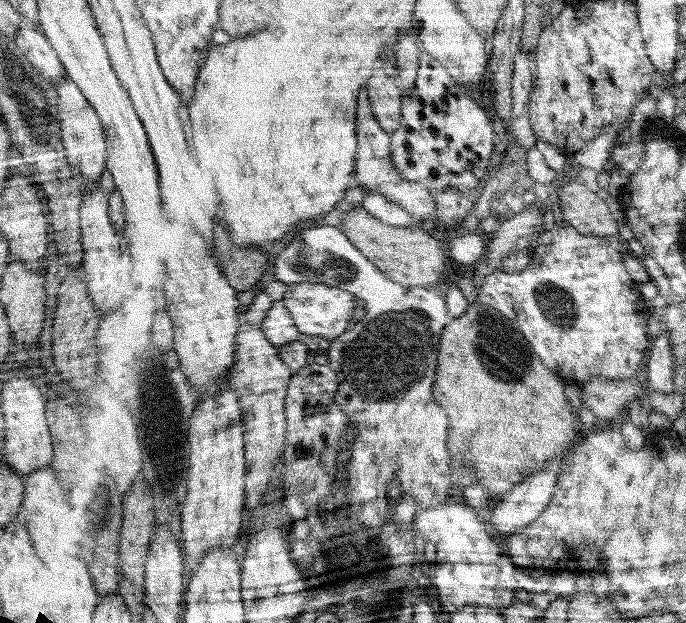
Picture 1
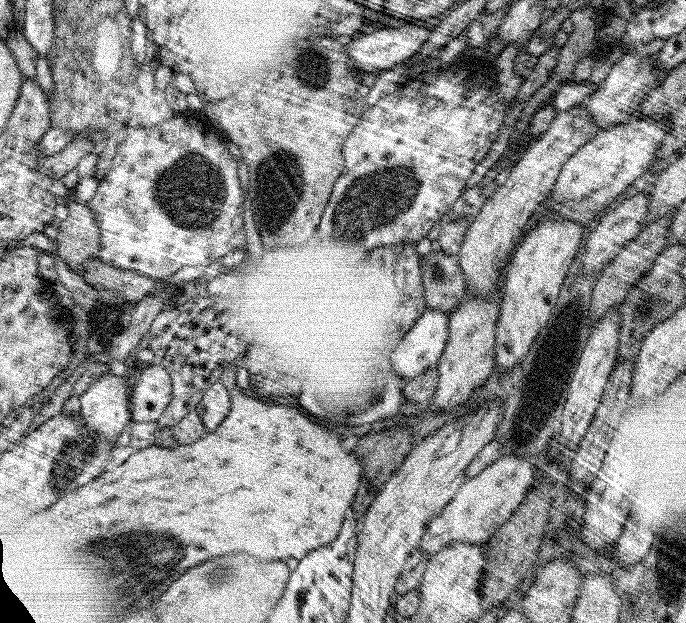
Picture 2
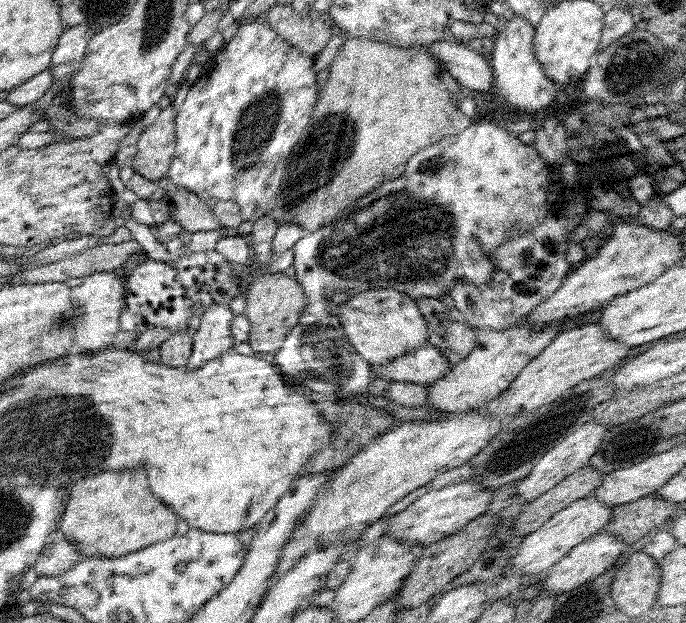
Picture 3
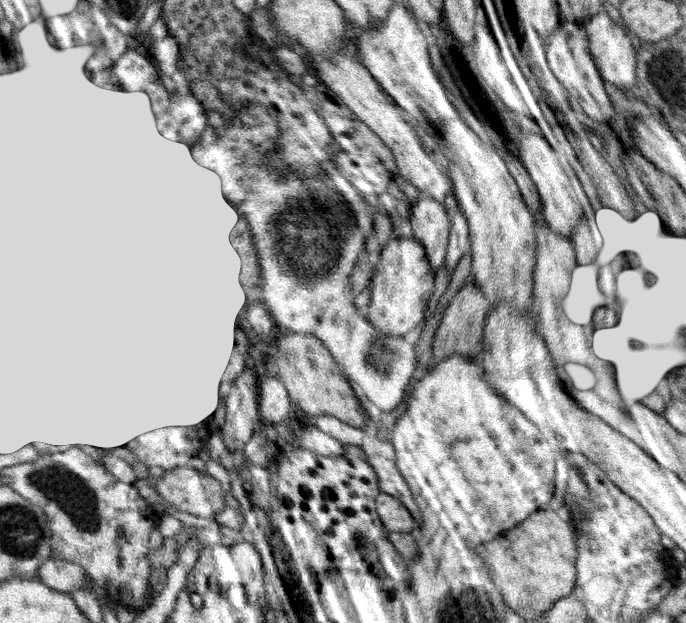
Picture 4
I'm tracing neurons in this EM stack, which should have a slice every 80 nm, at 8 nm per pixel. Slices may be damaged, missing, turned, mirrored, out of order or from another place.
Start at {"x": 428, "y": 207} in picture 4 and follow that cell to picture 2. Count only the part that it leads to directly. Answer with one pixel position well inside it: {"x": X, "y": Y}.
{"x": 423, "y": 348}

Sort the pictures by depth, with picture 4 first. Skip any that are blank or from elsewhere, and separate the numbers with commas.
4, 1, 3, 2

